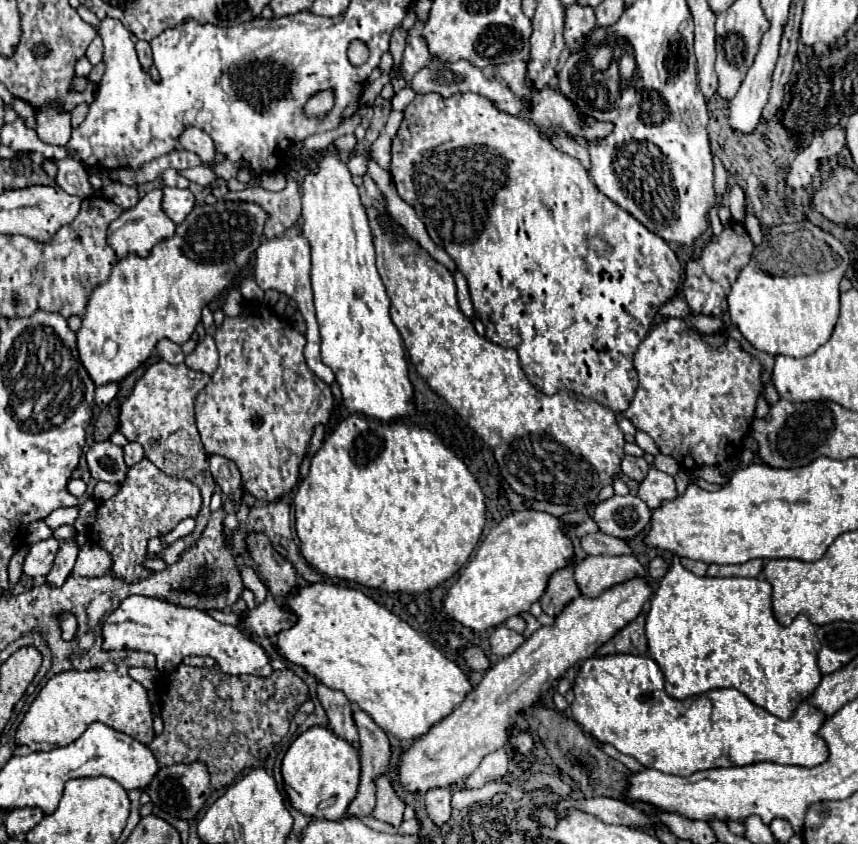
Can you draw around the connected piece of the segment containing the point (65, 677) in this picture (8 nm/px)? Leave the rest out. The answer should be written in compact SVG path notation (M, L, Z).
M90 669L62 671L48 679L20 721L14 741L16 745L26 745L32 751L50 751L72 743L72 739L78 739L94 721L126 733L144 745L150 745L154 739L152 711L146 689L130 675L120 675L118 671L106 669Z

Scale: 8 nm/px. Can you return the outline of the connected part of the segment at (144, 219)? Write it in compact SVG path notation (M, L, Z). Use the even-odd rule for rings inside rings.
M152 189L148 191L136 207L126 209L116 221L112 221L108 225L108 245L116 251L118 259L124 259L128 253L136 253L140 257L148 255L150 249L160 241L160 239L168 239L174 235L176 225L172 223L172 219L168 219L168 215L164 215L162 207L160 207L160 199L162 199L162 189Z

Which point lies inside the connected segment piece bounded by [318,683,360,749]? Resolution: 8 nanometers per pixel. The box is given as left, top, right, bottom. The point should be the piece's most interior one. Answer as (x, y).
(338, 708)

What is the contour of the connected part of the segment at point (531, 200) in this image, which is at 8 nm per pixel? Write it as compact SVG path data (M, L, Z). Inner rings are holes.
M426 93L416 95L416 99L404 109L404 119L400 123L398 133L394 135L390 143L390 155L392 155L392 181L398 189L398 195L414 207L420 221L426 225L428 235L434 243L440 243L446 253L454 259L458 271L466 277L470 299L476 309L478 319L486 327L486 339L500 345L516 349L520 357L520 365L528 377L528 381L542 393L554 395L560 391L574 391L578 395L586 395L600 403L602 407L610 409L616 415L622 415L630 399L636 393L638 387L638 375L634 369L634 353L640 341L648 335L656 311L662 303L672 299L676 295L676 289L680 285L680 265L676 259L676 253L670 249L670 245L660 239L656 233L648 231L638 219L634 219L628 211L620 209L616 203L612 203L604 193L598 191L598 187L590 181L588 173L580 165L578 159L562 153L552 145L550 139L544 139L538 131L538 127L522 117L510 115L506 111L500 111L492 105L490 99L476 95L476 93L456 93L452 97L442 97L438 93ZM602 233L606 243L610 245L610 251L606 255L598 255L596 251L588 249L584 239L586 235Z

